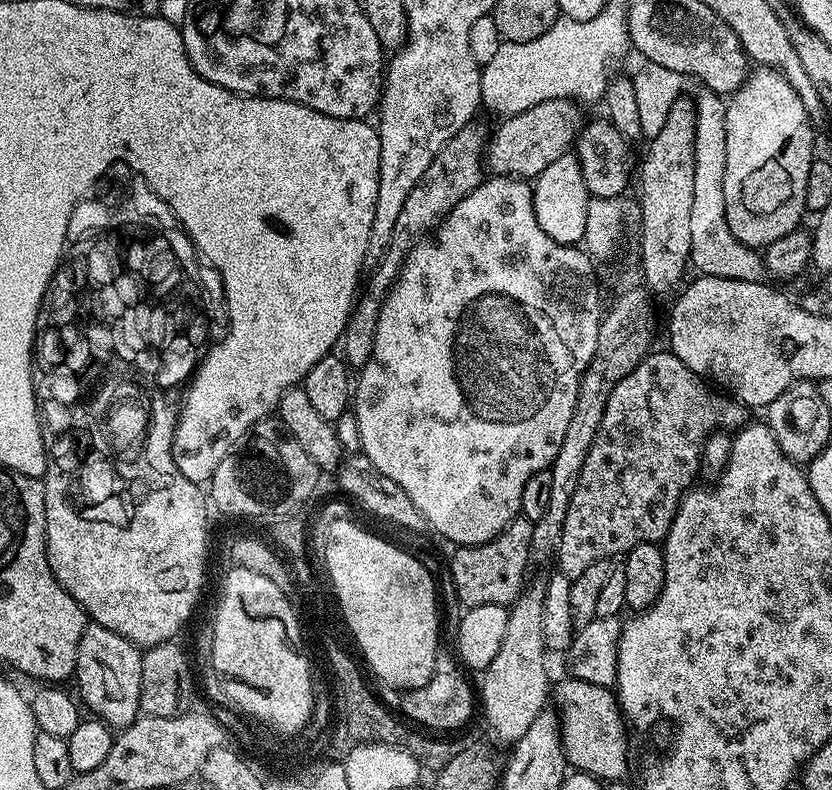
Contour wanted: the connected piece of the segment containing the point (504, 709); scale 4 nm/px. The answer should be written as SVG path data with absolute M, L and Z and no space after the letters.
M529 583L521 591L520 596L508 608L508 621L506 622L506 638L502 638L502 646L498 646L498 654L494 654L494 662L483 669L478 684L478 704L484 707L484 720L492 731L492 736L500 744L511 746L530 730L530 722L538 718L540 712L545 711L550 700L550 684L548 688L548 664L544 661L546 649L542 638L542 602L544 601L544 584Z

